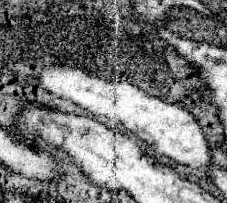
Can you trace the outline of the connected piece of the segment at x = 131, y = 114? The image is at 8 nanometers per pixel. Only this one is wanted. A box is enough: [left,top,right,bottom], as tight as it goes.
[41,66,211,168]

